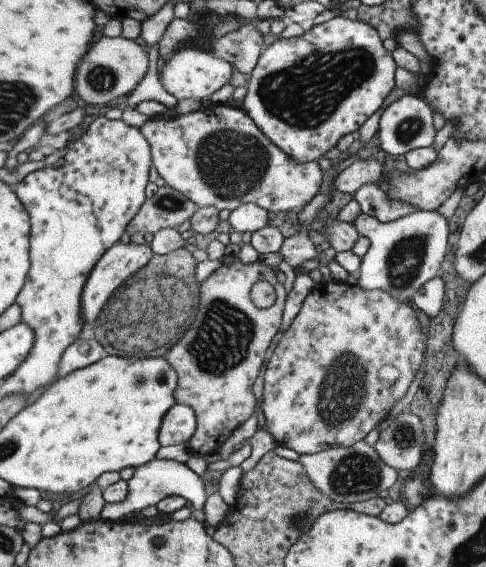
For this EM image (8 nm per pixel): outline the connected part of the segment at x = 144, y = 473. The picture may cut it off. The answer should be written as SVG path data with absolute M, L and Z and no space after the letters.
M155 459L137 466L126 481L127 497L121 503L104 503L100 511L100 519L103 521L121 521L127 519L133 513L143 511L145 507L156 505L163 497L181 496L189 502L193 509L201 510L206 500L205 487L200 476L189 470L184 463L175 460Z

